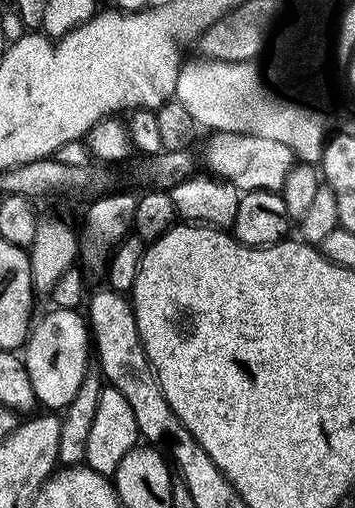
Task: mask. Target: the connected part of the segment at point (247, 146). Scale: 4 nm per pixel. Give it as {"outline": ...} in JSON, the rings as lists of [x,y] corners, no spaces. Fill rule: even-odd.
{"outline":[[[220,132],[210,135],[207,146],[207,166],[212,175],[233,184],[235,189],[282,191],[292,166],[296,165],[297,155],[285,144],[269,140],[269,136],[244,134],[242,132]]]}

